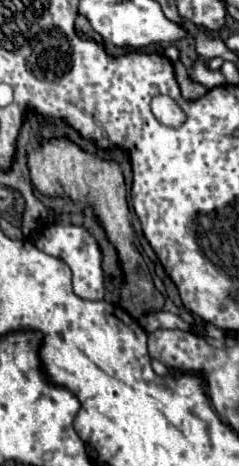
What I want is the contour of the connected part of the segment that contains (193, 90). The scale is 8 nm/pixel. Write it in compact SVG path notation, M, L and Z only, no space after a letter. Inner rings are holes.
M173 62L173 66L175 66L177 84L179 84L181 94L183 94L185 98L201 98L201 96L207 94L207 88L205 88L203 84L193 82L193 80L189 78L189 74L187 74L187 70L185 70L185 66L183 66L181 62Z

